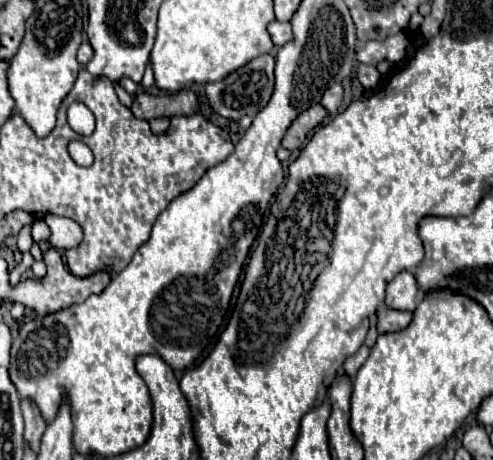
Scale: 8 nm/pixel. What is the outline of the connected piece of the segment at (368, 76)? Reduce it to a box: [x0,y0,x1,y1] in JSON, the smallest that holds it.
[357,64,381,88]

